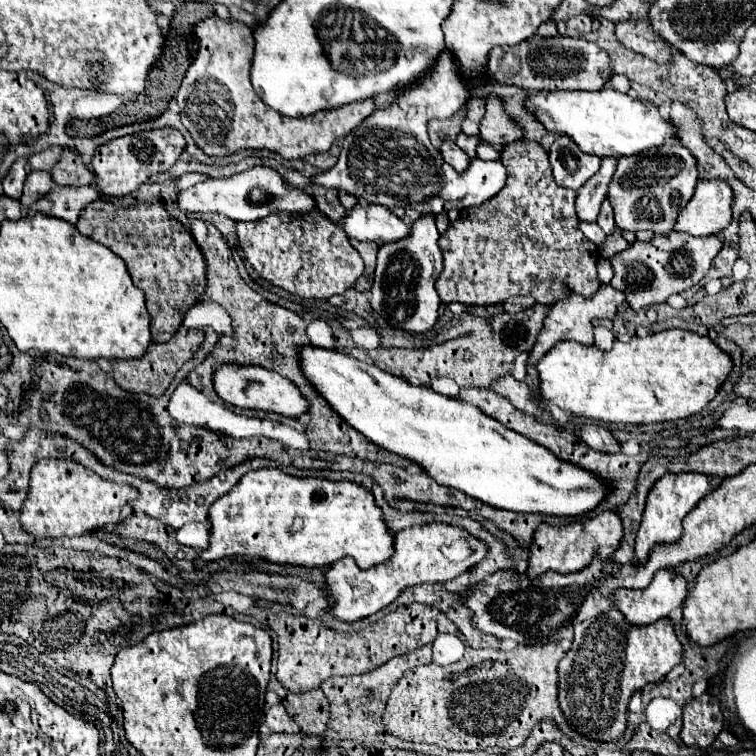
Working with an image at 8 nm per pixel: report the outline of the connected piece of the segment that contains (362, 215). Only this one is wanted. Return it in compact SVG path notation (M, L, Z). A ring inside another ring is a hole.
M357 204L347 212L347 220L343 220L341 226L349 238L371 240L377 244L395 242L409 236L409 226L401 222L401 218L397 218L389 208L377 204Z

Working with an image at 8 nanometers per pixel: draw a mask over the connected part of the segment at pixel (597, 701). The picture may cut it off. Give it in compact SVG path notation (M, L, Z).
M617 608L585 624L575 624L573 632L573 644L557 666L559 708L581 736L597 742L617 742L627 730L631 696L651 682L661 682L679 664L681 644L671 620L629 626Z

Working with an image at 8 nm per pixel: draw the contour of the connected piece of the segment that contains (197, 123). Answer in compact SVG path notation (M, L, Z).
M213 16L201 20L195 26L195 34L199 36L199 52L191 62L177 94L183 126L189 130L195 144L211 158L223 158L247 148L271 150L287 160L327 152L337 138L347 136L377 110L375 100L367 98L335 112L319 112L307 118L283 116L269 108L251 86L249 70L255 40L243 22L225 22Z

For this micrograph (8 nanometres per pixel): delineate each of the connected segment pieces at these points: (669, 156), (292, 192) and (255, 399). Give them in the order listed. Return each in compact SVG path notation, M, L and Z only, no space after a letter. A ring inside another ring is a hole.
M681 144L659 146L635 156L619 158L609 186L609 202L615 212L615 224L623 230L651 230L655 234L671 232L679 208L691 200L697 184L695 156Z
M255 166L251 170L245 170L241 174L229 176L229 178L207 178L177 196L177 204L181 212L185 214L205 214L205 212L217 212L225 214L235 222L255 222L263 216L269 216L271 212L291 212L291 214L305 214L315 210L315 202L311 196L307 196L299 188L291 188L283 182L283 178L267 166Z
M223 364L223 368L215 370L213 376L213 384L217 394L237 406L237 408L251 408L251 410L265 410L265 412L275 412L287 418L299 418L301 414L307 414L309 404L305 400L305 396L299 392L299 388L285 376L271 372L267 368L255 368L255 366L247 366L247 368L239 368L237 364Z

